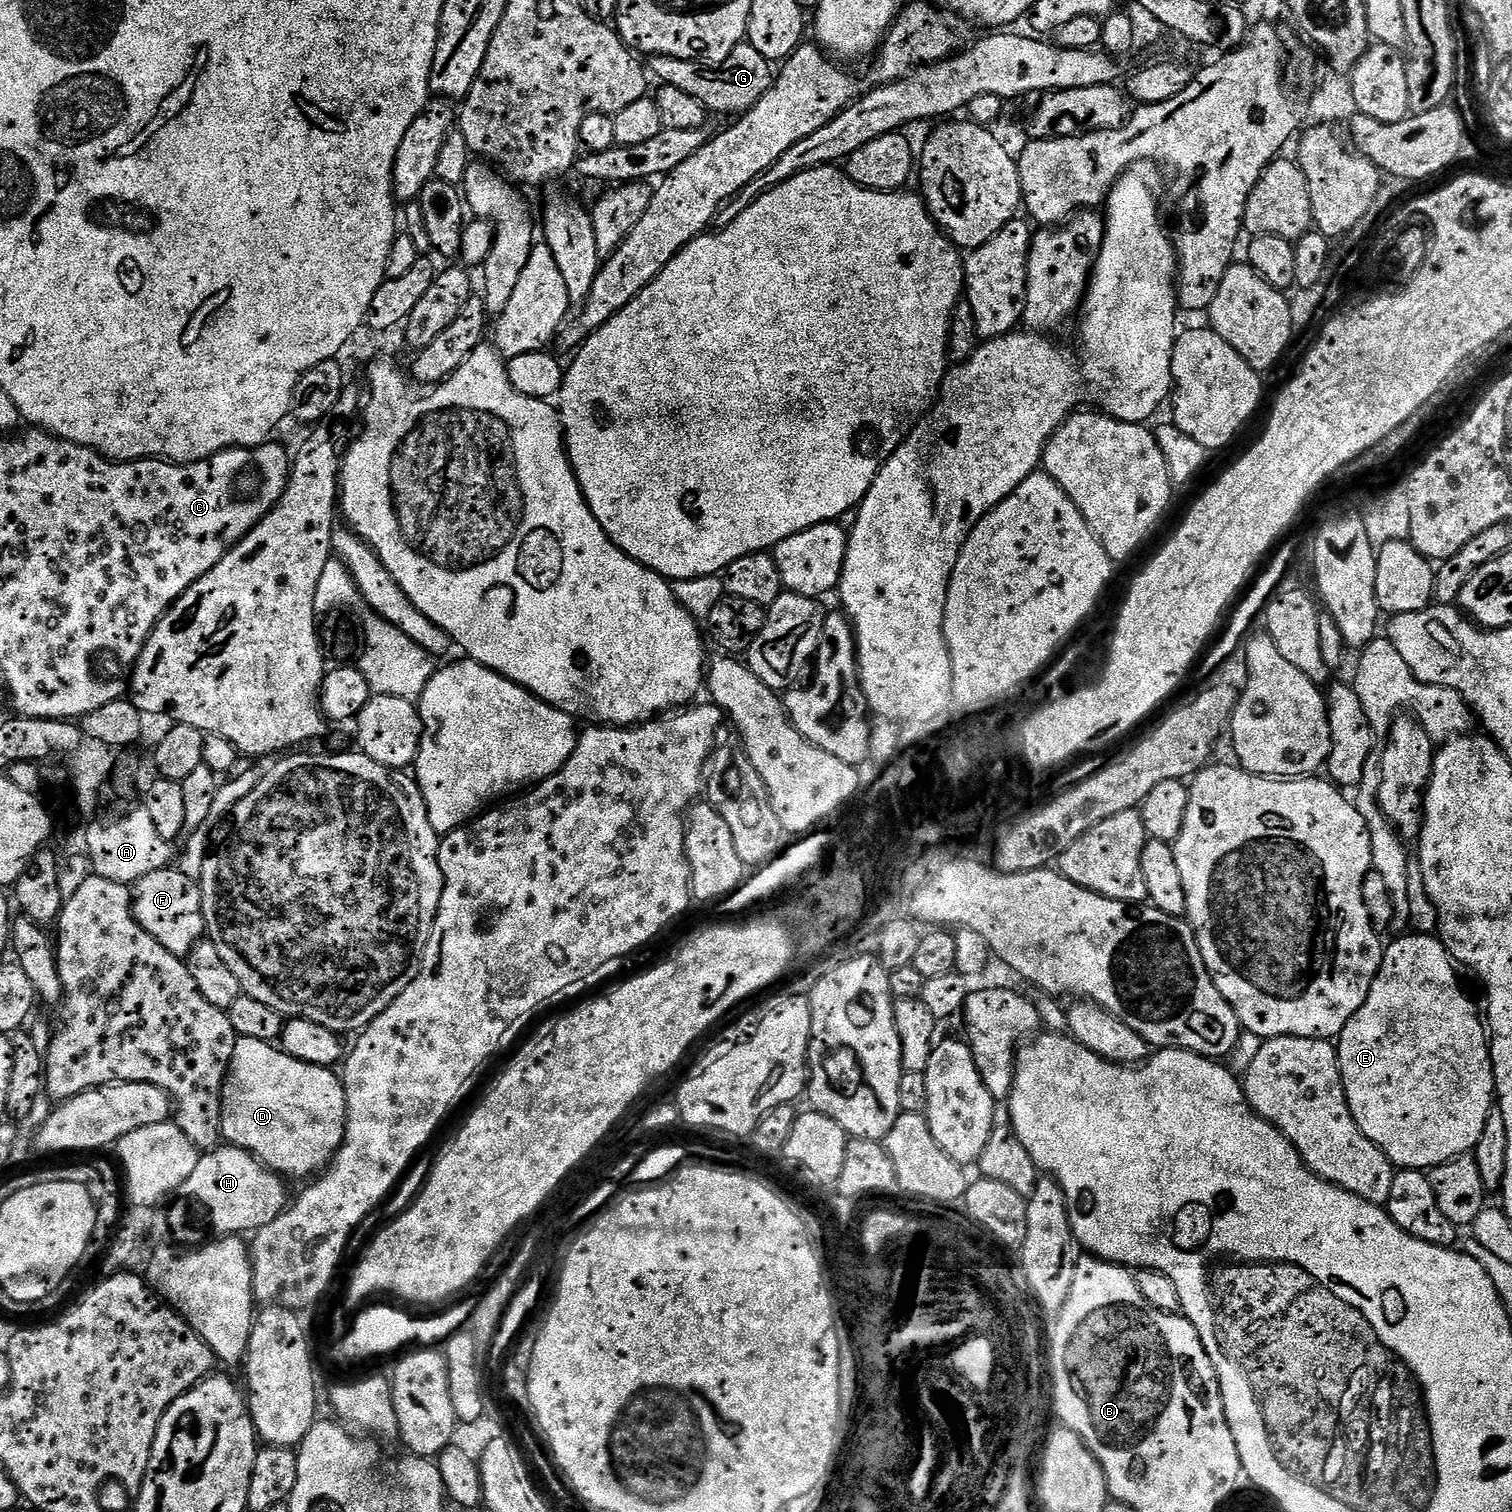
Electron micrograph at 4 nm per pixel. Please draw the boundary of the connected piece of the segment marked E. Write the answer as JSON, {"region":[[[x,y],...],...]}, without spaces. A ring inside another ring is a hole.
{"region":[[[1405,934],[1397,935],[1392,941],[1394,941],[1393,944],[1389,943],[1385,947],[1382,966],[1370,986],[1370,994],[1366,994],[1366,1002],[1341,1030],[1336,1044],[1336,1053],[1346,1098],[1350,1106],[1350,1114],[1354,1114],[1354,1122],[1358,1122],[1358,1130],[1362,1130],[1362,1134],[1366,1134],[1366,1138],[1370,1138],[1370,1142],[1374,1142],[1374,1146],[1378,1146],[1382,1150],[1382,1154],[1386,1154],[1388,1161],[1397,1169],[1431,1170],[1437,1168],[1439,1164],[1445,1164],[1448,1160],[1469,1155],[1482,1138],[1482,1130],[1486,1130],[1488,1115],[1493,1112],[1496,1100],[1496,1079],[1492,1073],[1490,1032],[1481,1013],[1480,1016],[1476,1013],[1471,998],[1464,993],[1464,988],[1460,985],[1459,978],[1456,977],[1457,965],[1450,953],[1445,950],[1440,939],[1432,934]]]}

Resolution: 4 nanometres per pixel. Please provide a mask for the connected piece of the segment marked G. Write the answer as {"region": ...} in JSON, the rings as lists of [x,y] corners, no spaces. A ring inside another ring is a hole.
{"region":[[[747,42],[734,46],[734,50],[730,50],[730,58],[726,58],[721,64],[711,65],[699,60],[653,56],[647,61],[646,68],[655,79],[656,76],[660,79],[661,85],[675,86],[682,90],[682,94],[690,94],[690,98],[701,100],[709,113],[749,112],[764,97],[774,79],[773,65]]]}

